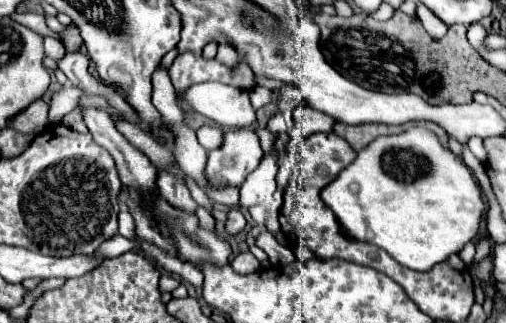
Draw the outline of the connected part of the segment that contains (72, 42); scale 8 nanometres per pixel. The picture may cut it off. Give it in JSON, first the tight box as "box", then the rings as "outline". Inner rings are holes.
{"box":[58,23,84,53],"outline":[[[70,23],[68,27],[64,27],[64,31],[60,31],[58,35],[60,35],[62,45],[64,45],[64,49],[66,49],[68,53],[76,53],[76,51],[80,51],[80,47],[84,45],[84,43],[82,43],[82,37],[80,37],[80,31],[76,29],[74,23]]]}

